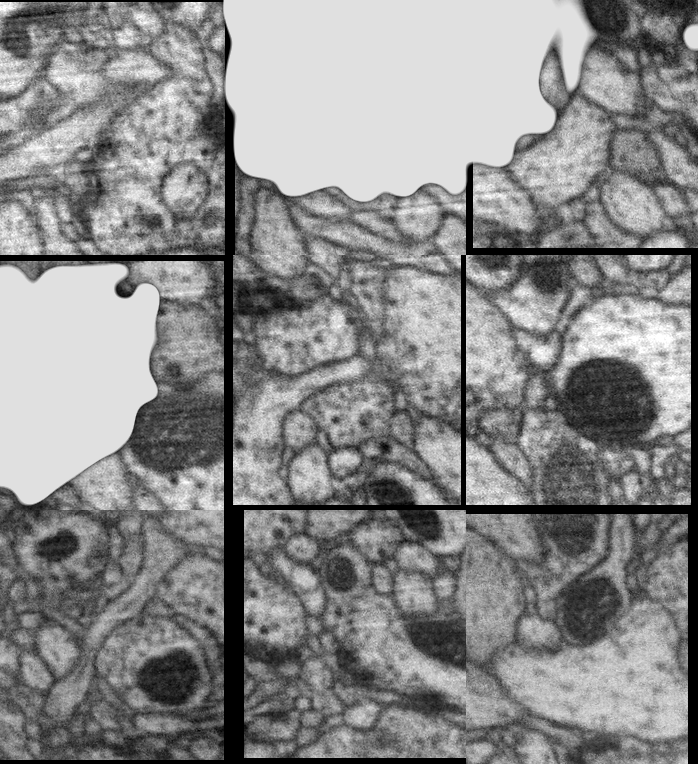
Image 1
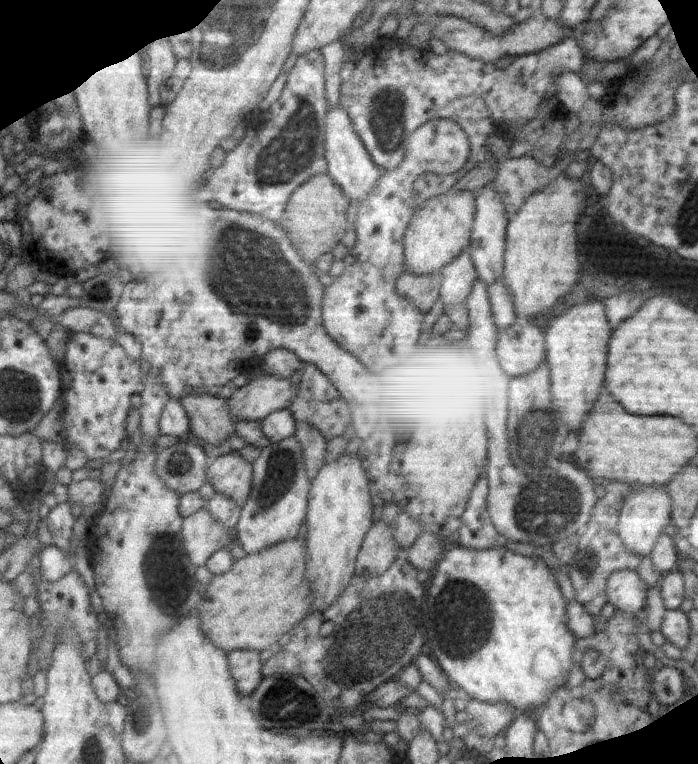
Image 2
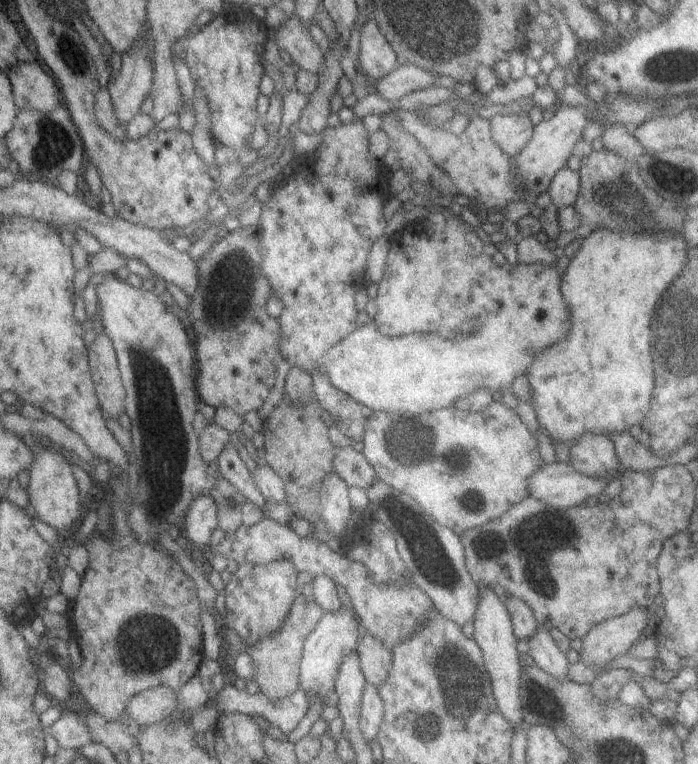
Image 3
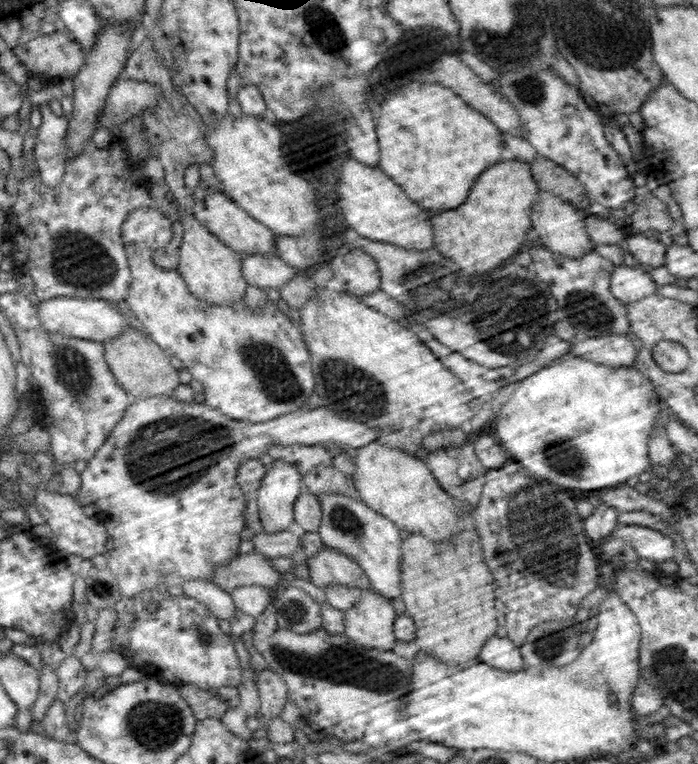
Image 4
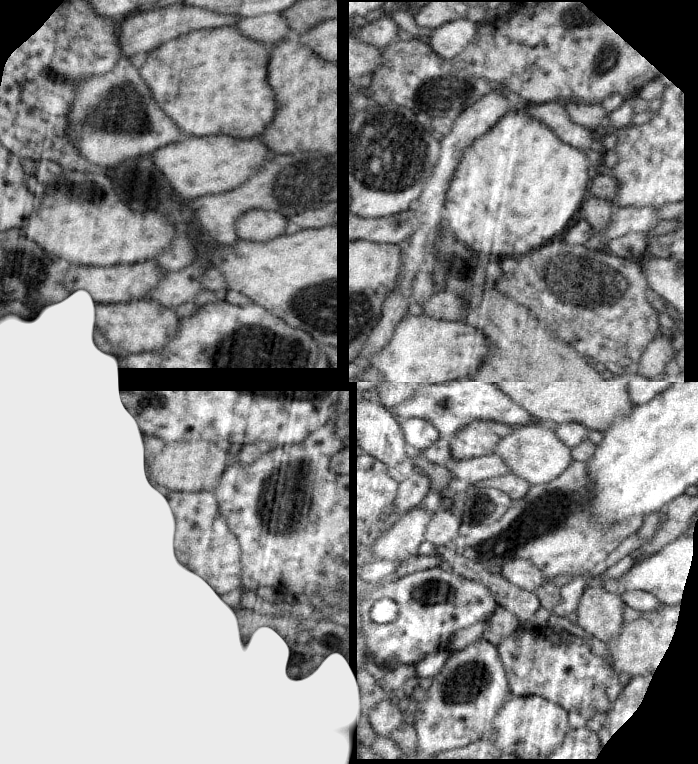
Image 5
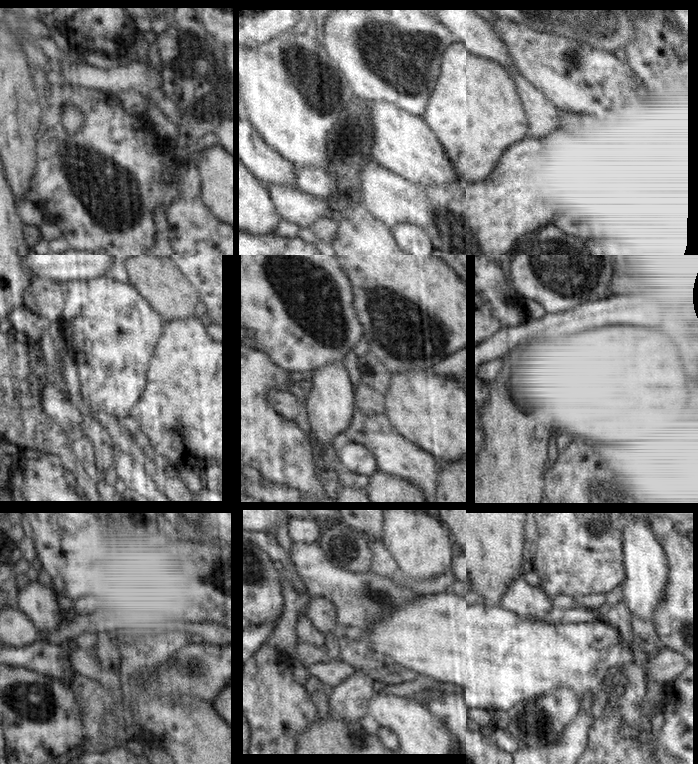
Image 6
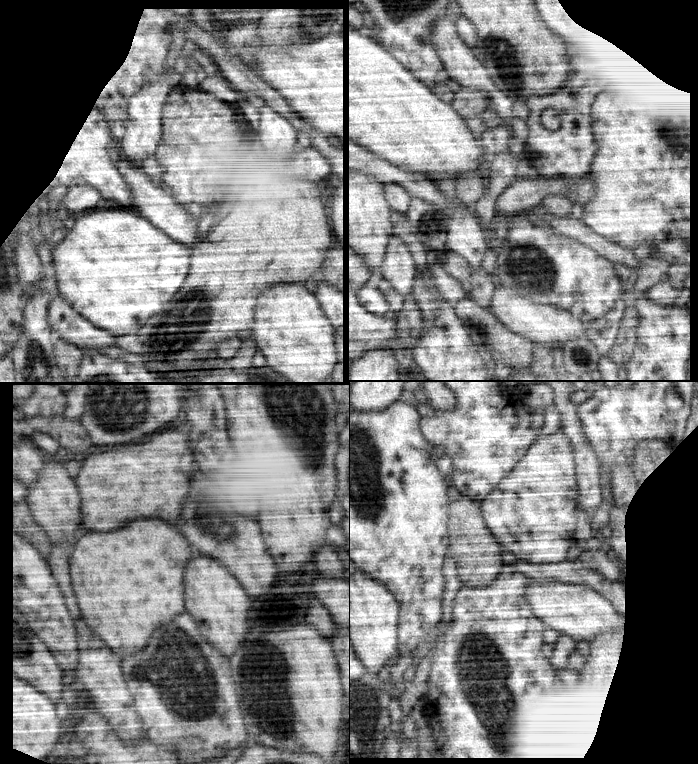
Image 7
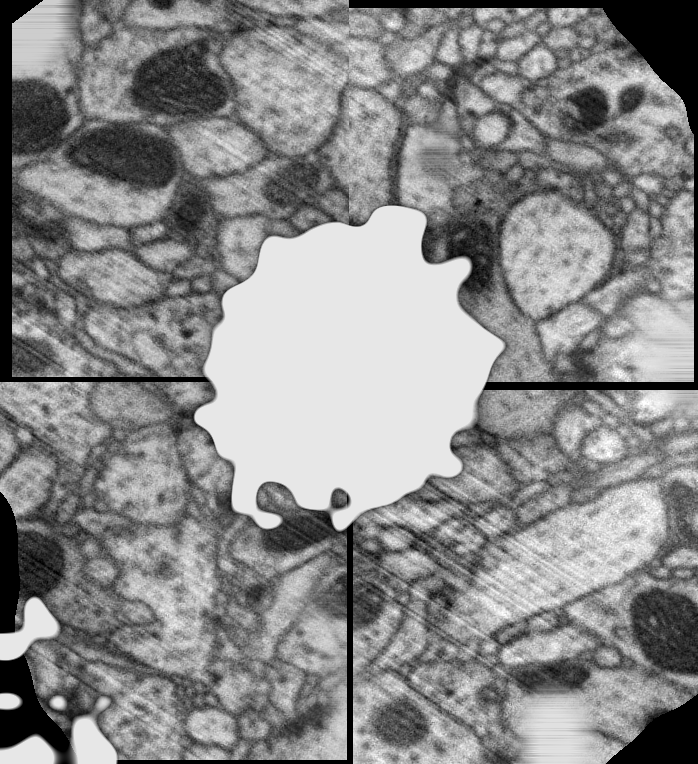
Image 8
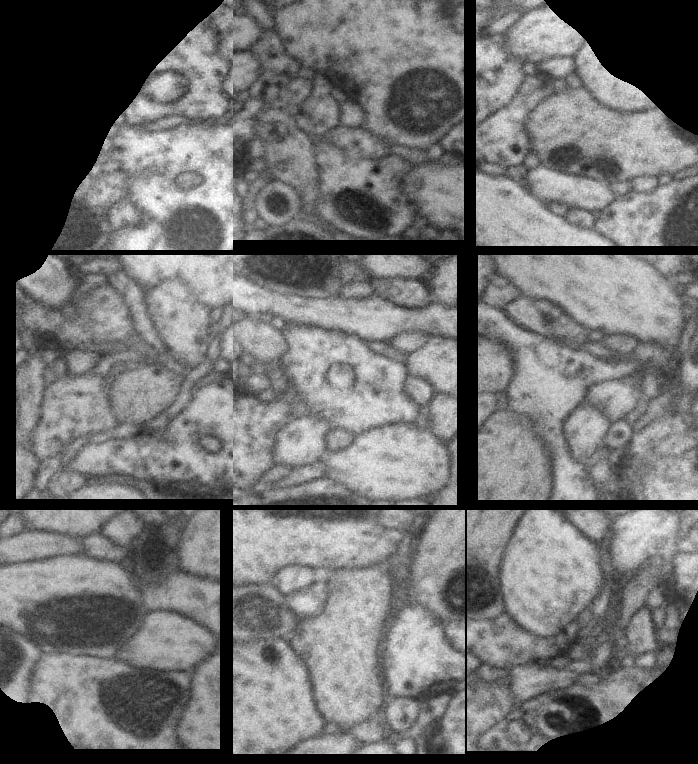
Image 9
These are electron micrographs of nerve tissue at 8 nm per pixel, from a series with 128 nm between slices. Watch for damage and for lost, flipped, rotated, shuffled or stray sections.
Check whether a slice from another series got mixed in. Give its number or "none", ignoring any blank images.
3

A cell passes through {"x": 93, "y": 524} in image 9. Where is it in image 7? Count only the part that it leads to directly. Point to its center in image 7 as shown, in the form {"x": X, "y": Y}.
{"x": 371, "y": 615}

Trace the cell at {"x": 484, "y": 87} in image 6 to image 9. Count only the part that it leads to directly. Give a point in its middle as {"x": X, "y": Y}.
{"x": 257, "y": 701}

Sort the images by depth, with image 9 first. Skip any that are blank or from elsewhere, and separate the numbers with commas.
9, 8, 7, 6, 5, 4, 2, 1

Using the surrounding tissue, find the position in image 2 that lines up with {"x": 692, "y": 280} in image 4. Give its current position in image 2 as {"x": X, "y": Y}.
{"x": 669, "y": 647}

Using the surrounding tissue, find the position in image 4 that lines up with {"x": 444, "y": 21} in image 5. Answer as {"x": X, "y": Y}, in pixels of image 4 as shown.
{"x": 645, "y": 263}

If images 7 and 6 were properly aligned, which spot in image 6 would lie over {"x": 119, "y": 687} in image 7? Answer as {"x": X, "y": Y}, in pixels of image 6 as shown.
{"x": 440, "y": 14}

